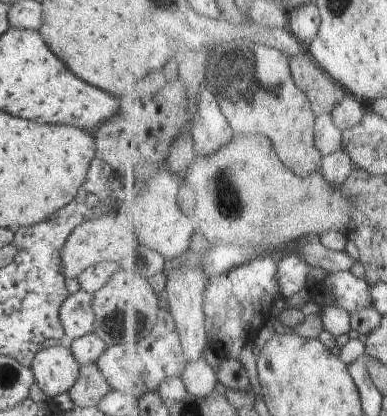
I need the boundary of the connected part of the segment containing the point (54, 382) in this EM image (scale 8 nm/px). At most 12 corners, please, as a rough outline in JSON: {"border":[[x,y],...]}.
{"border":[[41,347],[30,368],[49,397],[68,392],[80,376],[72,351]]}

